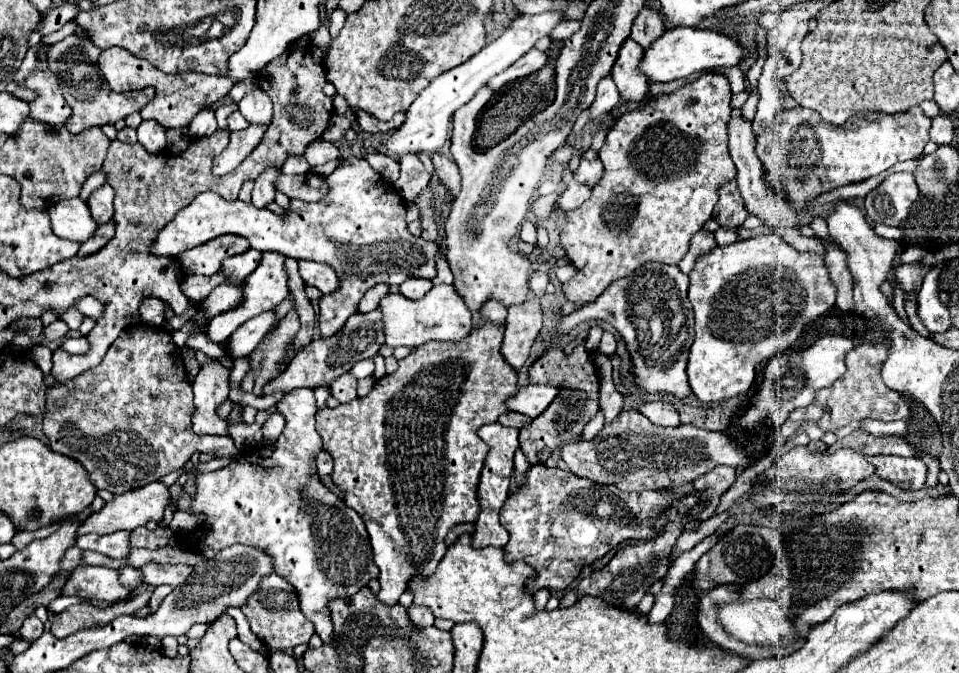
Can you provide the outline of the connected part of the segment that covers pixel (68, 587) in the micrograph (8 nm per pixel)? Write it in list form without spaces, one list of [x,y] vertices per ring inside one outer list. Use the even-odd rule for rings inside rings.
[[[79,565],[65,581],[61,595],[77,595],[83,599],[97,599],[103,603],[113,603],[119,599],[127,599],[131,589],[119,583],[119,573],[107,567],[95,565]]]

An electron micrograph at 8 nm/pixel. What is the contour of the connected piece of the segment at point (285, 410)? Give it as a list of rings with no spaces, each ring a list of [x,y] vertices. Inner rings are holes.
[[[293,389],[277,403],[277,411],[285,419],[285,429],[269,457],[263,457],[257,449],[243,451],[243,457],[227,467],[197,475],[193,497],[185,489],[181,491],[177,509],[205,515],[201,523],[205,531],[191,531],[191,537],[181,539],[181,545],[207,559],[231,545],[263,549],[273,559],[275,573],[297,589],[303,615],[315,625],[323,643],[329,643],[333,623],[325,607],[327,601],[357,593],[379,575],[379,567],[373,563],[363,519],[331,493],[315,473],[315,457],[323,449],[323,441],[315,429],[317,403],[313,393]]]

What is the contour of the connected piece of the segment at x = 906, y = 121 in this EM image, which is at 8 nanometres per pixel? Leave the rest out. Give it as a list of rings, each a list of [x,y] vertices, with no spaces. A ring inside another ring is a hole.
[[[797,105],[791,111],[779,113],[777,123],[779,125],[775,127],[773,133],[769,133],[767,137],[761,137],[757,141],[757,155],[759,155],[761,163],[769,169],[771,181],[775,181],[775,185],[779,185],[779,189],[783,189],[787,195],[791,195],[793,201],[797,201],[801,205],[805,205],[807,199],[811,199],[819,193],[879,175],[899,161],[923,157],[923,147],[929,141],[929,127],[931,127],[931,119],[919,107],[903,111],[903,113],[893,113],[893,115],[881,113],[877,119],[851,117],[851,121],[845,121],[843,125],[835,127],[835,125],[823,121],[819,117],[819,113]]]

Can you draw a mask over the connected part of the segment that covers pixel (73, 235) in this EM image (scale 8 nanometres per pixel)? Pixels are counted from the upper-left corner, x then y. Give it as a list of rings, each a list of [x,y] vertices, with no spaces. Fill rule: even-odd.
[[[79,197],[59,201],[57,205],[49,207],[49,215],[53,233],[77,243],[85,243],[89,237],[95,235],[99,227],[99,223],[93,221],[87,203]]]

